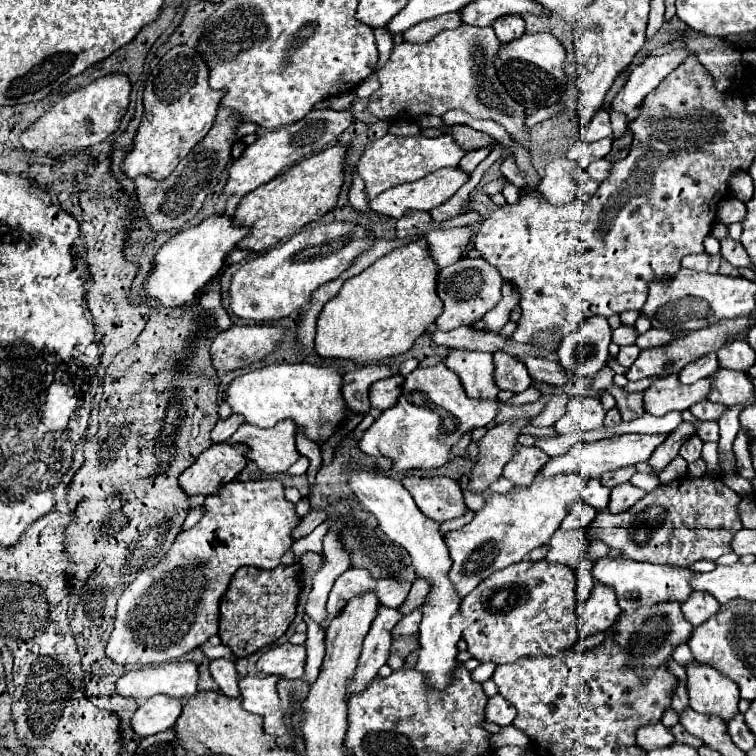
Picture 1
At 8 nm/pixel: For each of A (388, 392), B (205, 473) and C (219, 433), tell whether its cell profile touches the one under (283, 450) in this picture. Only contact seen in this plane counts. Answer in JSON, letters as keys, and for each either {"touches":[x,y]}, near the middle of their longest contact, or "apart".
{"A":"apart","B":{"touches":[242,445]},"C":{"touches":[234,432]}}

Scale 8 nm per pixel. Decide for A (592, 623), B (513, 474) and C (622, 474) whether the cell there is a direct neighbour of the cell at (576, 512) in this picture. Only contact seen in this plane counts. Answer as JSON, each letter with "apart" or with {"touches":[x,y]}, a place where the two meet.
{"A":"apart","B":"apart","C":"apart"}

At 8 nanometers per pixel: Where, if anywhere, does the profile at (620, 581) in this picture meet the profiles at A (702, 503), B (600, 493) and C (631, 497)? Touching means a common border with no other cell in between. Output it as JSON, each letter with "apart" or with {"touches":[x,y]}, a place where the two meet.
{"A":{"touches":[653,562]},"B":"apart","C":"apart"}

